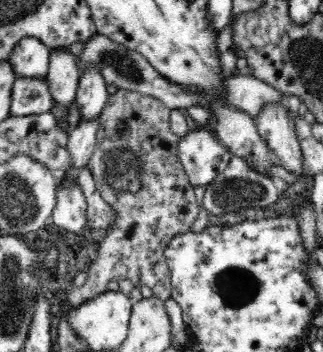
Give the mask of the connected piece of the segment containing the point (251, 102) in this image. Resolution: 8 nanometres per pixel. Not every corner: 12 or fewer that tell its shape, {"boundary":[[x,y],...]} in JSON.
{"boundary":[[249,73],[227,79],[227,99],[254,118],[282,93]]}

